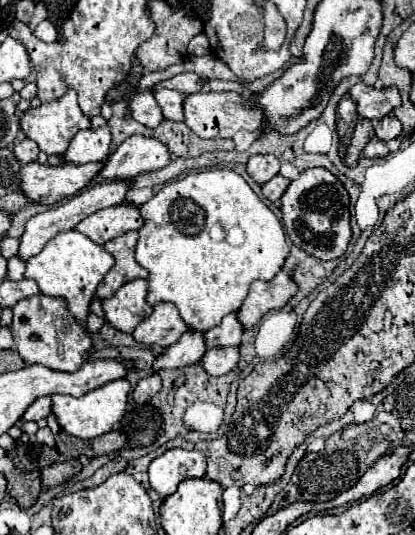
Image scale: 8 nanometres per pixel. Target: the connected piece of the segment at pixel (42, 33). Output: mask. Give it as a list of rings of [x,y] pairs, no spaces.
[[[44,20],[44,22],[40,22],[40,24],[36,26],[34,34],[36,34],[40,40],[44,40],[44,42],[56,42],[56,40],[58,40],[56,26],[54,26],[50,20]]]

